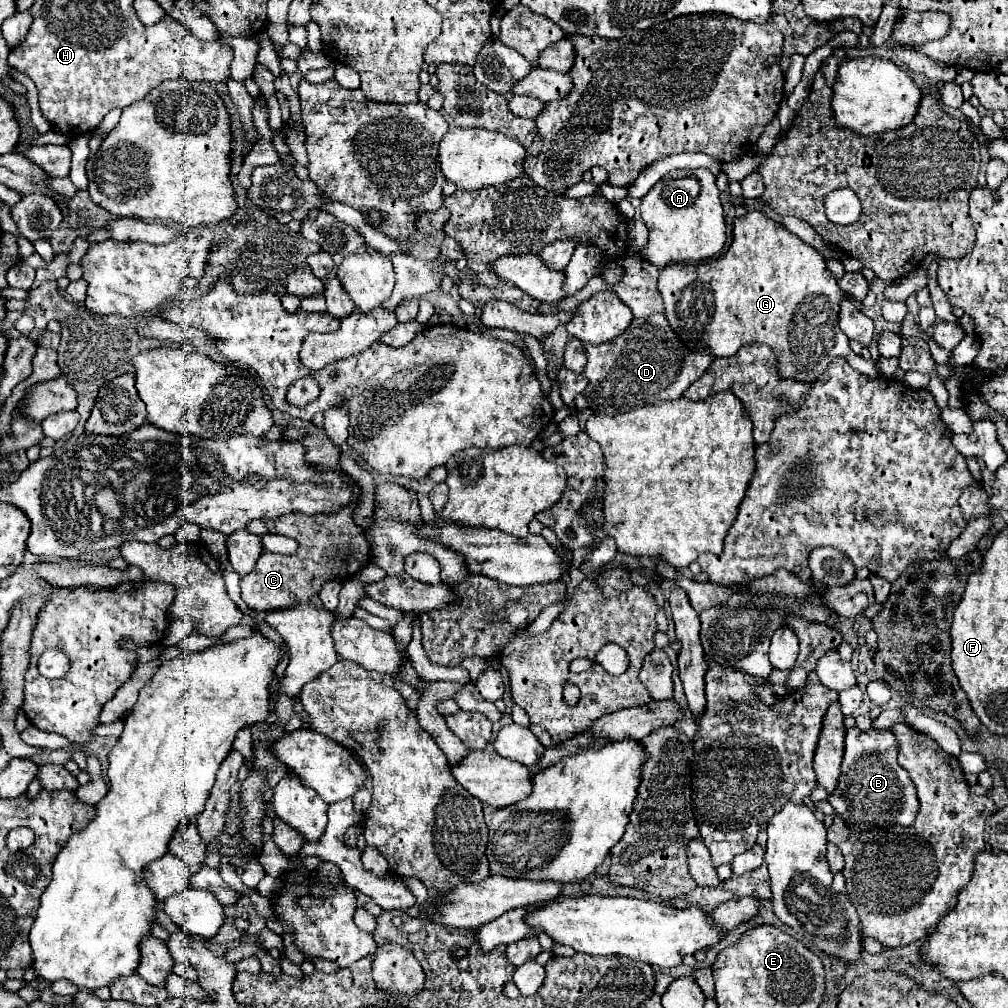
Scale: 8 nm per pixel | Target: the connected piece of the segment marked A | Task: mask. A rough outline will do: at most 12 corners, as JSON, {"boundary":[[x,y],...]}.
{"boundary":[[706,168],[668,172],[642,198],[658,270],[726,244]]}

